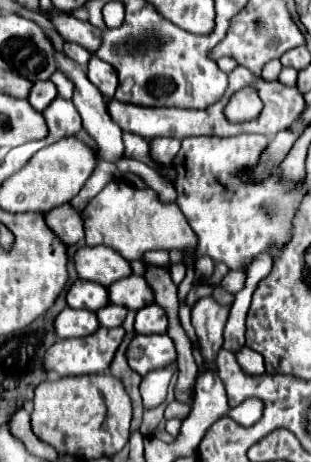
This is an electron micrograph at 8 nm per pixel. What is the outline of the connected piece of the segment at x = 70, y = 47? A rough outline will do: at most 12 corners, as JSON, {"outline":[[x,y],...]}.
{"outline":[[64,43],[72,61],[86,67],[92,53],[78,43]]}

